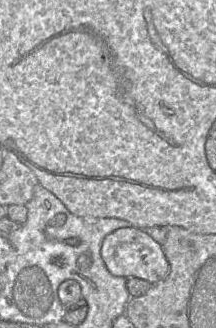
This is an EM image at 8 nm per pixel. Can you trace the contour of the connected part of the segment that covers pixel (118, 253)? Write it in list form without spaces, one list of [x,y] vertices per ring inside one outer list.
[[[135,227],[119,228],[106,235],[101,246],[101,257],[108,271],[119,277],[136,277],[151,284],[163,280],[169,272],[169,263],[163,247],[144,230]]]

